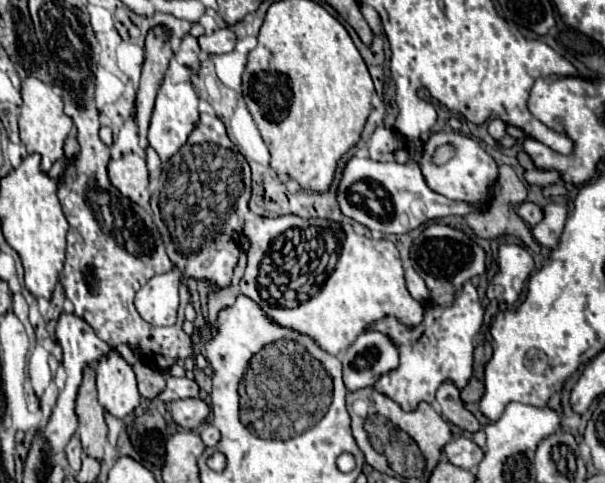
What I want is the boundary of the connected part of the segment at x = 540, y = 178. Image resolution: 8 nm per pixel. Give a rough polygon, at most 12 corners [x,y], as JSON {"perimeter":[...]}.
{"perimeter":[[533,169],[524,172],[529,184],[544,187],[557,183],[560,174],[556,170]]}

